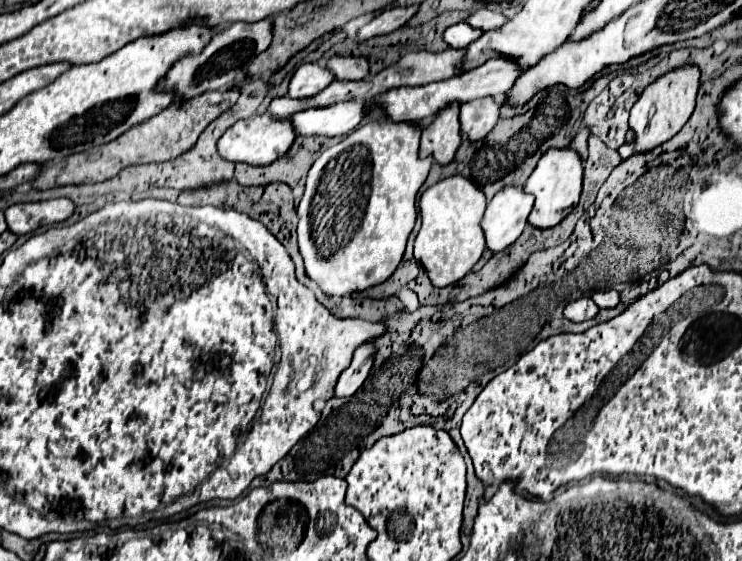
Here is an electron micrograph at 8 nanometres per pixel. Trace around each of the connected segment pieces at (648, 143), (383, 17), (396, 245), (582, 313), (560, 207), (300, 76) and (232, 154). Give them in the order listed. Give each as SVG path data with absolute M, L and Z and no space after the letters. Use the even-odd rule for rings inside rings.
M677 69L677 73L667 73L665 77L659 77L657 83L653 83L645 93L639 97L639 101L631 109L629 127L635 133L635 139L631 143L623 143L619 151L621 159L629 159L633 155L641 155L647 151L653 151L661 143L669 141L673 135L681 131L681 127L689 121L693 109L695 109L695 97L699 89L699 73L697 69ZM651 107L655 113L651 115Z
M409 5L409 7L389 7L385 11L381 11L375 19L371 19L365 27L361 27L361 31L357 33L357 41L367 41L371 37L377 35L387 35L391 31L397 31L399 27L403 27L415 13L419 11L419 5Z
M379 119L379 121L367 123L365 127L359 127L359 129L351 131L337 145L327 147L317 157L317 161L311 165L311 169L307 173L307 181L305 181L305 193L303 193L303 197L299 201L299 207L297 207L297 217L299 217L297 239L299 239L299 253L301 253L303 265L305 265L305 275L309 279L313 279L321 287L321 291L325 295L345 297L345 295L351 295L351 293L361 293L361 291L365 291L369 287L375 287L379 283L385 283L393 275L393 271L397 269L397 265L401 263L401 257L403 257L403 251L405 251L405 245L407 245L407 237L409 237L409 233L411 233L411 229L415 225L415 219L417 219L415 199L417 199L419 187L425 183L427 173L429 173L429 169L433 165L433 159L431 157L427 161L419 161L419 157L417 157L419 137L421 137L421 127L417 127L413 123L393 123L393 121L387 121L387 119Z
M583 297L583 299L577 299L573 303L569 303L565 307L565 317L573 323L581 323L581 321L587 321L587 319L593 319L595 315L599 313L599 307L593 303L593 299L589 297Z
M551 149L549 153L545 153L545 157L541 157L537 169L531 173L531 177L527 179L523 187L525 193L535 195L535 205L527 219L529 225L537 229L549 229L559 225L571 213L565 209L573 209L579 203L581 179L583 179L581 157L573 149Z
M303 63L289 83L289 97L305 99L309 95L317 95L317 91L323 91L333 79L335 75L327 67L319 63Z
M269 113L249 117L245 121L237 121L233 127L225 131L219 141L219 155L233 163L249 163L249 165L271 165L273 161L287 155L289 147L293 145L297 131L289 119L277 119Z

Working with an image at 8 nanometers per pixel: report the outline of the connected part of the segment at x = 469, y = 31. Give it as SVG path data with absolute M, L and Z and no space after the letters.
M455 23L447 27L447 31L443 33L443 39L453 49L465 49L469 43L473 43L473 39L481 37L481 33L483 33L481 29L473 29L465 23Z

